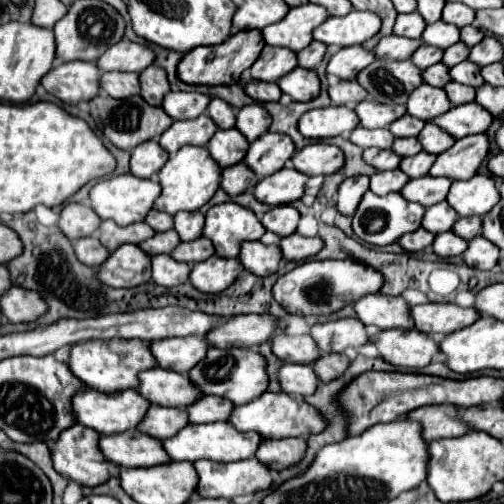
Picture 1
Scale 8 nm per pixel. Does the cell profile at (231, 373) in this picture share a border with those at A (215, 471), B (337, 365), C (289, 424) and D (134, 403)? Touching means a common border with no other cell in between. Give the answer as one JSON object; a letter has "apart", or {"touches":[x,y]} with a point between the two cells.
{"A":"apart","B":"apart","C":{"touches":[252,399]},"D":"apart"}

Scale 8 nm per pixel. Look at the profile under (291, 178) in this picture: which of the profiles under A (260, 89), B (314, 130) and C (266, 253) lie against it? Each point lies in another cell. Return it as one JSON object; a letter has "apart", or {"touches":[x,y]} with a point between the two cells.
{"A":"apart","B":"apart","C":"apart"}

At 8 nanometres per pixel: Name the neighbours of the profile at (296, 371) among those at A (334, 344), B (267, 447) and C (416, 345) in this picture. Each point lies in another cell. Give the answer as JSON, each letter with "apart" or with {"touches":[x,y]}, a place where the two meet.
{"A":"apart","B":"apart","C":"apart"}

